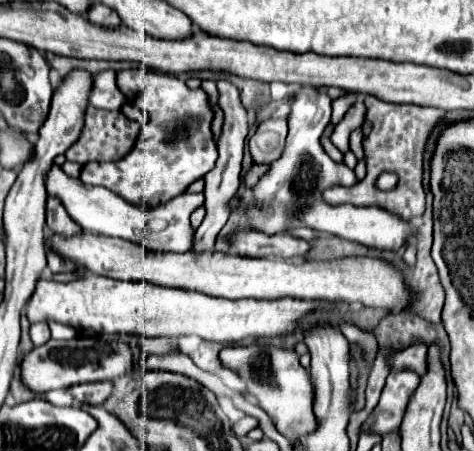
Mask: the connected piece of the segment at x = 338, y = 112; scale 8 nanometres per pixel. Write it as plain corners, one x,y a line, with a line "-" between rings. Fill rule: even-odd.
348,93
348,95
338,97
338,99
332,101
332,123
334,123
334,125
342,119
342,115
346,115
346,111
350,109
350,105
352,105
356,99
358,99
358,95

